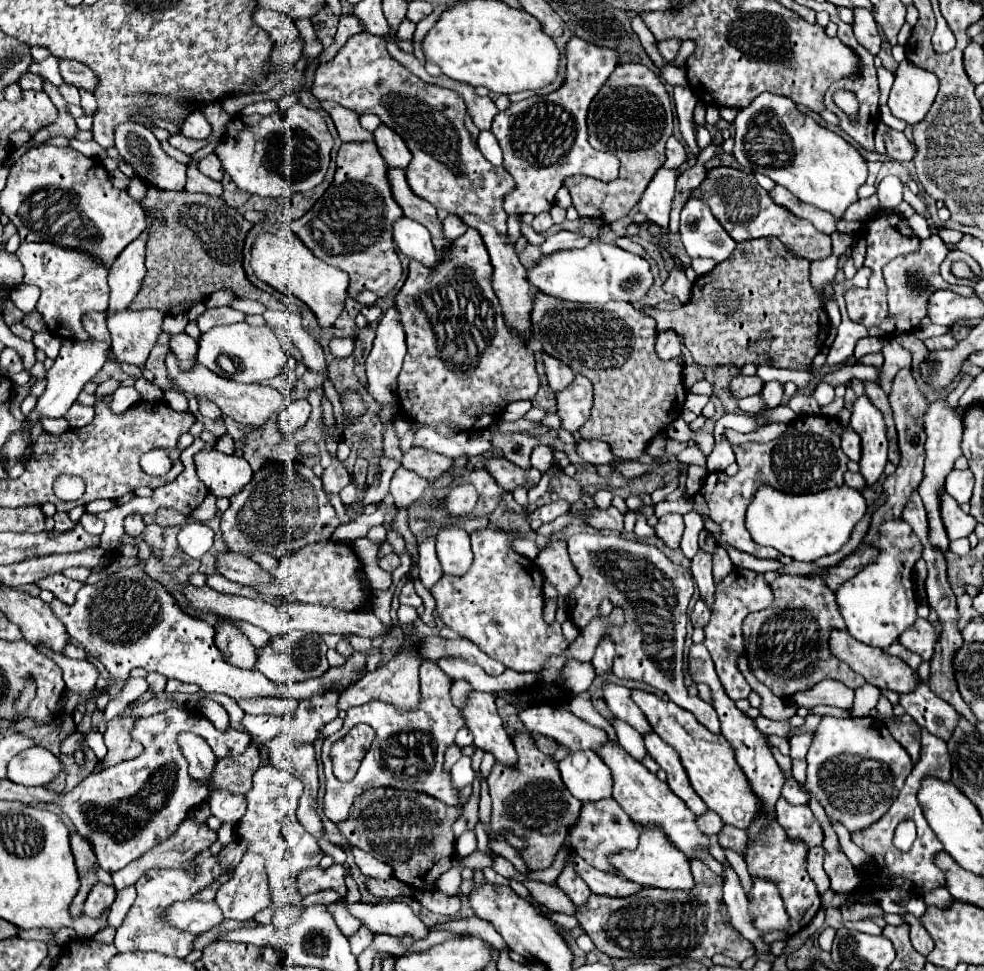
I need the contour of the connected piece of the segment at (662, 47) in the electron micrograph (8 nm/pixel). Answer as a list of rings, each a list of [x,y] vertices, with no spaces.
[[[665,39],[665,41],[659,41],[659,43],[657,43],[659,53],[661,53],[667,61],[673,61],[673,59],[675,59],[679,47],[681,47],[681,41],[679,41],[679,39]]]

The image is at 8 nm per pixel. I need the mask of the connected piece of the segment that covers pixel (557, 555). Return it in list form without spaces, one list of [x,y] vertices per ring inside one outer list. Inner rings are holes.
[[[549,539],[545,547],[539,551],[535,563],[539,565],[544,579],[553,583],[559,589],[557,612],[555,620],[562,624],[568,619],[566,601],[567,593],[571,593],[573,585],[577,583],[577,575],[573,564],[567,555],[567,541],[563,539]]]

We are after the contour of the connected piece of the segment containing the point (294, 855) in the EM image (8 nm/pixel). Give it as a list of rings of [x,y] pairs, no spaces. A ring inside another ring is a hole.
[[[273,765],[261,767],[253,775],[253,787],[245,795],[247,797],[247,813],[237,823],[237,837],[247,841],[247,851],[261,853],[267,863],[267,875],[269,875],[269,888],[271,891],[270,907],[275,909],[273,923],[275,925],[289,925],[297,919],[297,913],[301,913],[303,907],[289,907],[291,903],[299,903],[303,897],[293,891],[293,883],[297,873],[309,865],[317,865],[323,857],[321,847],[317,845],[317,839],[307,833],[301,823],[295,817],[299,797],[301,797],[303,785],[285,769],[277,769]]]

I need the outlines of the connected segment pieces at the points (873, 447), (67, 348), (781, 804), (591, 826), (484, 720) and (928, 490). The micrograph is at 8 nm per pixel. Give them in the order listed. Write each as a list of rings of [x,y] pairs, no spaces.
[[[863,395],[853,403],[853,415],[849,423],[861,437],[861,461],[859,473],[865,485],[871,487],[883,475],[887,463],[887,435],[881,411]]]
[[[63,339],[61,341],[59,357],[55,359],[55,365],[47,373],[47,389],[37,399],[37,407],[33,409],[33,413],[25,419],[25,427],[27,427],[25,433],[13,435],[9,439],[9,443],[5,445],[5,453],[7,453],[9,461],[3,463],[3,467],[11,467],[11,465],[17,463],[17,457],[21,455],[21,445],[27,445],[31,429],[39,421],[41,415],[45,415],[45,417],[63,417],[67,413],[67,409],[75,403],[75,399],[77,399],[79,391],[83,389],[83,385],[87,381],[91,381],[99,373],[99,369],[103,367],[103,361],[109,357],[109,349],[111,349],[109,341],[97,341],[97,339],[87,339],[87,341],[69,341],[69,339]]]
[[[779,799],[775,811],[777,811],[779,823],[785,827],[789,837],[801,839],[809,847],[823,843],[823,829],[807,805],[795,807],[795,805],[785,803],[785,799]]]
[[[613,797],[583,805],[579,817],[581,817],[579,825],[571,831],[573,851],[579,857],[583,857],[585,861],[589,861],[591,867],[601,869],[601,871],[611,873],[611,875],[619,875],[619,871],[609,863],[609,857],[623,851],[623,849],[629,849],[629,851],[637,849],[637,841],[639,841],[637,825],[633,825],[633,821],[629,821],[629,815],[621,809],[621,805]]]
[[[473,691],[467,707],[461,709],[467,727],[475,735],[475,747],[493,753],[495,761],[503,767],[517,767],[517,751],[503,729],[503,721],[495,707],[495,695]]]
[[[939,399],[935,403],[929,405],[929,409],[925,411],[925,435],[927,435],[927,443],[925,443],[925,469],[923,469],[923,481],[921,487],[917,489],[925,511],[927,511],[927,519],[929,519],[929,543],[939,549],[943,555],[949,549],[949,537],[945,533],[945,525],[941,519],[941,489],[943,489],[943,481],[945,477],[953,471],[953,463],[955,459],[961,457],[961,433],[963,433],[963,421],[961,417],[955,413],[955,409],[951,409],[945,399]]]

